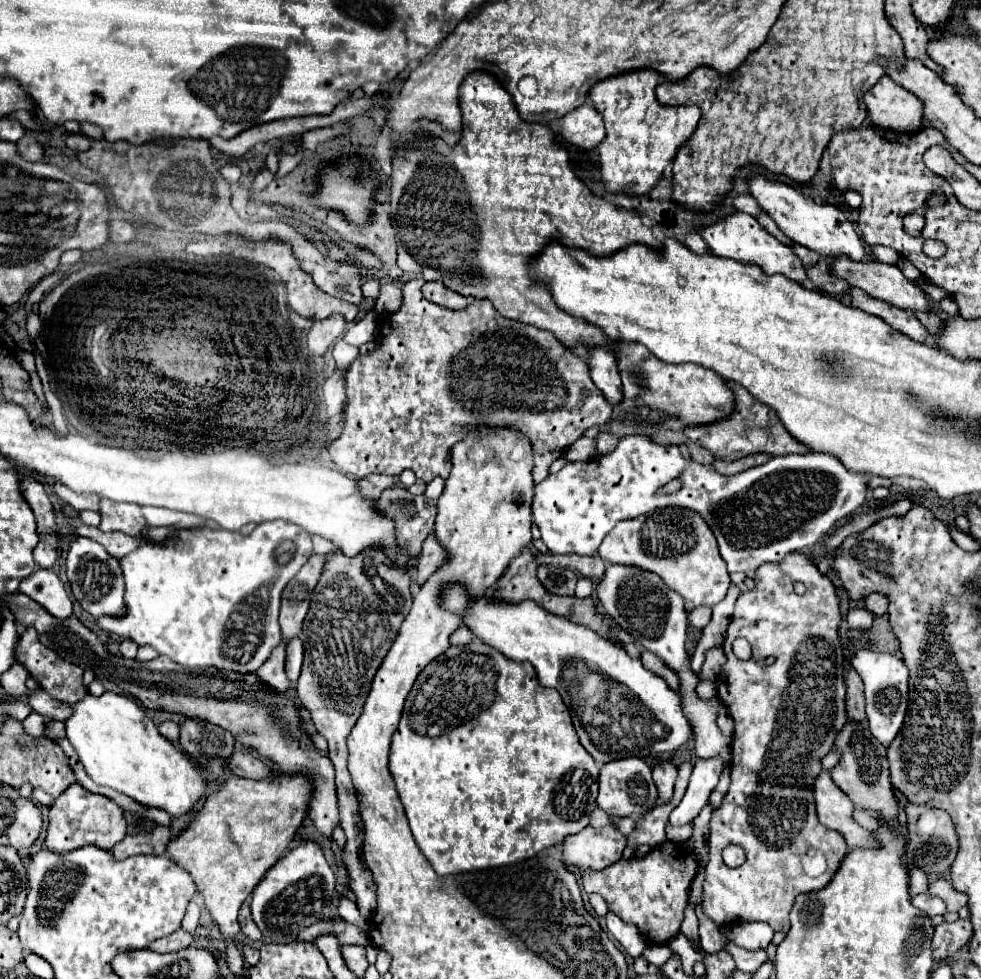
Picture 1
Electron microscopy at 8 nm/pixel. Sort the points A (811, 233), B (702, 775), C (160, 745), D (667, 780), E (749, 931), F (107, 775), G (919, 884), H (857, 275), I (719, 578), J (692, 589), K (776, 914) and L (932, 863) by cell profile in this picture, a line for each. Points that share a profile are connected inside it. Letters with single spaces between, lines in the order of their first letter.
A
B
C F
D
E
G
H
I J
K
L

